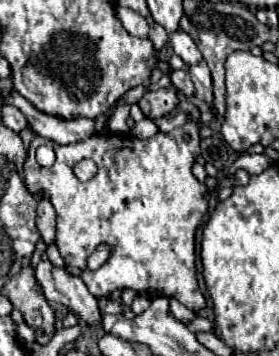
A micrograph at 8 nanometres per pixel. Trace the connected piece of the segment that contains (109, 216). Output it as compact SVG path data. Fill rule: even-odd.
M187 119L187 123L193 123L193 135L189 141L185 139L187 129L177 127L171 133L155 133L151 139L137 139L131 135L91 135L83 141L59 145L51 139L45 139L41 135L35 135L29 145L29 155L23 167L25 187L28 191L39 197L43 191L47 191L47 199L51 199L51 205L57 213L57 247L61 251L63 261L69 267L77 267L81 273L83 283L95 297L105 297L111 291L121 289L133 289L135 293L143 297L155 297L155 295L167 295L175 297L179 303L189 307L191 311L199 313L205 309L205 297L199 291L197 283L197 267L195 267L195 233L201 225L203 217L209 211L209 199L207 199L207 187L199 183L193 175L193 165L199 155L199 125L193 119ZM39 145L47 145L57 153L57 159L53 167L41 167L35 159L35 151ZM81 159L93 159L97 165L97 173L89 181L79 181L73 175L73 165ZM99 243L109 243L115 247L115 255L97 271L87 269L87 257L93 253L93 249Z

